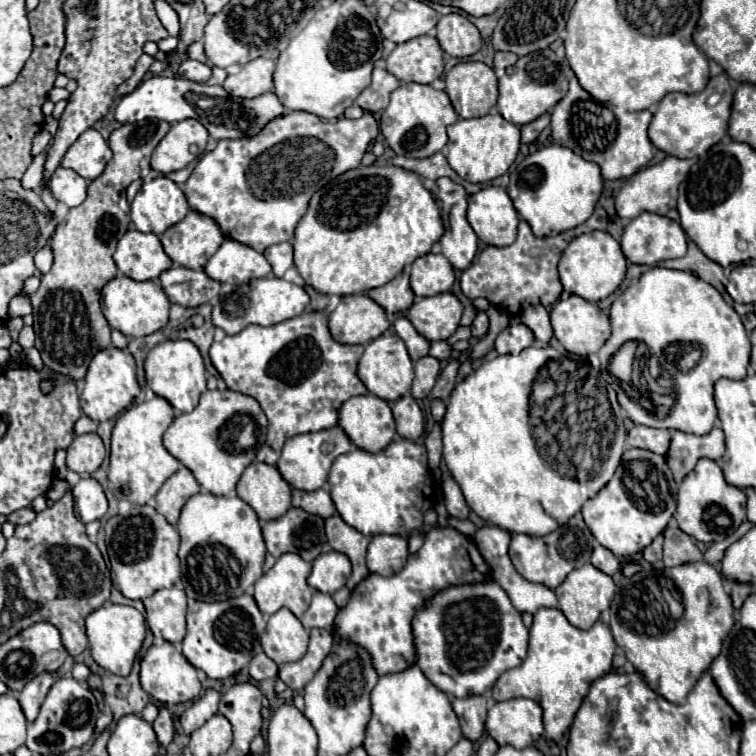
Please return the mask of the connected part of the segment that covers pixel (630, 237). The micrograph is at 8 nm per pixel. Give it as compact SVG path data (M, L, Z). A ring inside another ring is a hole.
M644 211L626 225L620 245L628 261L638 263L638 265L654 265L664 259L676 259L676 257L686 255L686 231L682 229L678 221L672 221L658 213Z

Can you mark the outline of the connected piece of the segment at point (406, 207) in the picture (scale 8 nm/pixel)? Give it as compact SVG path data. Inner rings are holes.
M360 165L356 169L350 169L346 173L342 173L340 177L332 179L328 185L324 185L322 189L318 189L312 199L310 199L310 205L308 205L308 211L306 215L300 219L298 227L296 227L296 237L294 237L294 263L298 267L298 273L304 277L304 281L308 285L312 285L316 291L320 293L334 293L334 295L356 295L356 293L366 293L374 287L382 287L386 285L388 281L392 281L406 265L410 265L414 259L430 253L432 245L444 235L444 223L442 223L442 217L440 217L440 207L434 199L434 195L422 185L422 177L416 175L414 171L408 171L408 169L402 169L402 167L394 167L394 165Z

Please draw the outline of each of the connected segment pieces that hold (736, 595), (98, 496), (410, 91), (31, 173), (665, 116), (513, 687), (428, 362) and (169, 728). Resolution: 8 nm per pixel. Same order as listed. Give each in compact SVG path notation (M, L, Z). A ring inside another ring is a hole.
M728 579L726 587L730 589L732 603L734 603L734 609L736 609L734 617L738 619L738 611L740 611L740 607L742 607L744 599L746 599L746 597L752 593L752 585L750 585L750 583L738 583L738 581L732 581L732 579Z
M84 477L78 485L72 487L77 517L82 523L98 521L108 511L108 499L102 485L94 477Z
M402 83L390 95L390 105L384 109L380 117L380 131L396 155L430 157L448 143L446 127L456 121L458 121L458 115L446 91L436 91L432 85Z
M40 153L40 155L34 157L32 165L26 169L24 177L20 179L20 183L22 183L24 189L36 191L36 189L40 187L40 181L42 181L42 163L44 163L44 161L46 161L46 155L44 155L44 153Z
M726 74L712 77L702 93L670 93L658 103L658 111L652 117L648 129L650 141L664 153L680 159L706 153L714 143L718 143L726 135L732 102L733 93Z
M542 609L534 615L530 627L528 657L518 667L506 671L494 685L494 701L506 701L512 697L538 699L544 709L544 729L546 737L560 741L562 735L572 725L572 719L586 697L590 683L612 669L612 657L616 651L610 627L602 621L594 623L590 629L582 631L574 627L560 609Z
M426 355L414 363L414 383L412 383L412 395L416 399L422 399L430 393L434 387L438 375L440 375L440 361Z
M166 705L160 707L160 715L158 715L156 721L154 721L154 731L156 731L156 735L158 735L160 745L164 745L164 747L168 747L170 741L174 739L174 733L176 733L174 715L172 715L172 711L170 711Z

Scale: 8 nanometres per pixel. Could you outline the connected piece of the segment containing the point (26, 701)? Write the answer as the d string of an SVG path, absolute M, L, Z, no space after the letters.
M42 673L42 675L36 675L22 691L20 691L20 697L18 697L18 703L22 707L22 713L26 717L26 721L34 721L38 717L38 711L40 711L40 705L48 693L48 689L52 687L52 683L56 681L56 675L54 673Z

